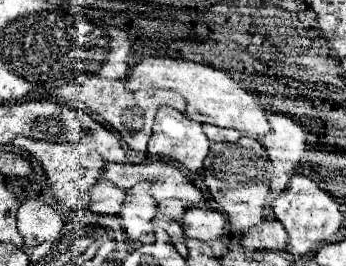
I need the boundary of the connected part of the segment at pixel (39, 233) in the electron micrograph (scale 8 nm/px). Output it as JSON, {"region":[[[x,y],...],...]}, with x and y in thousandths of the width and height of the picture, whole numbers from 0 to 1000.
{"region":[[[121,744],[75,752],[46,805],[52,872],[81,932],[104,932],[133,902],[156,902],[179,865],[179,812]]]}

